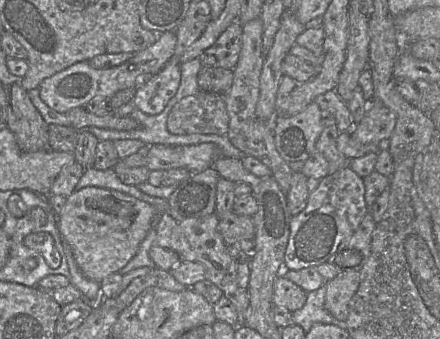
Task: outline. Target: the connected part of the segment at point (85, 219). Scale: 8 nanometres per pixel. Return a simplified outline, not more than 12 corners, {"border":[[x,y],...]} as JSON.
{"border":[[100,187],[74,191],[58,230],[101,281],[137,253],[157,210]]}

